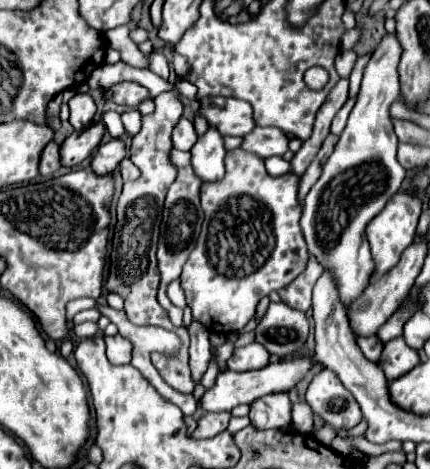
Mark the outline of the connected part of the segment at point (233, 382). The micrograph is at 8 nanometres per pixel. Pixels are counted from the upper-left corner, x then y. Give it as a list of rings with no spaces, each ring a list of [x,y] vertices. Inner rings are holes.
[[[284,358],[280,362],[272,362],[266,368],[260,370],[250,370],[250,372],[222,372],[216,376],[216,382],[210,390],[204,392],[200,398],[200,406],[204,412],[230,412],[238,404],[250,404],[260,396],[272,394],[272,392],[288,392],[290,388],[300,382],[306,372],[314,366],[312,358]]]

